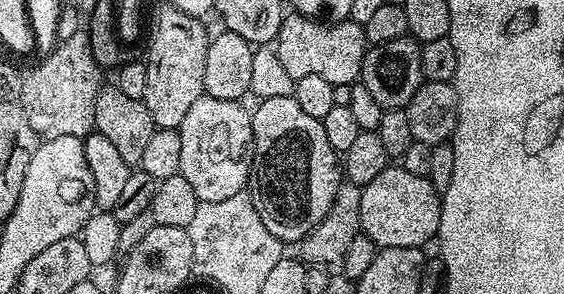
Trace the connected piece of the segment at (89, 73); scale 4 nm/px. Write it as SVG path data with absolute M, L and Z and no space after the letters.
M87 29L76 30L68 39L57 43L50 56L46 56L48 61L48 90L44 92L48 108L48 116L42 114L42 120L48 122L52 120L52 135L74 136L78 139L85 139L94 130L94 100L98 96L102 85L102 68L94 60L90 52L90 40Z

